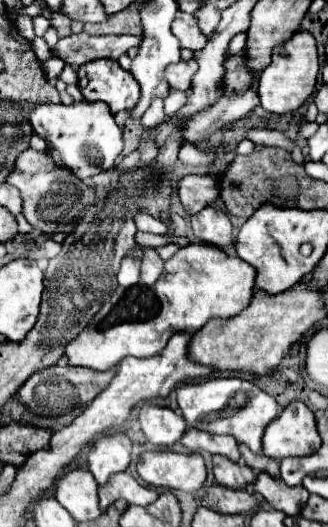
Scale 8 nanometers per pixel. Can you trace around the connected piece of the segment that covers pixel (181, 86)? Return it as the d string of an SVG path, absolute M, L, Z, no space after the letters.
M179 60L177 64L169 64L165 70L169 86L173 86L177 90L189 90L195 68L197 68L195 60Z

